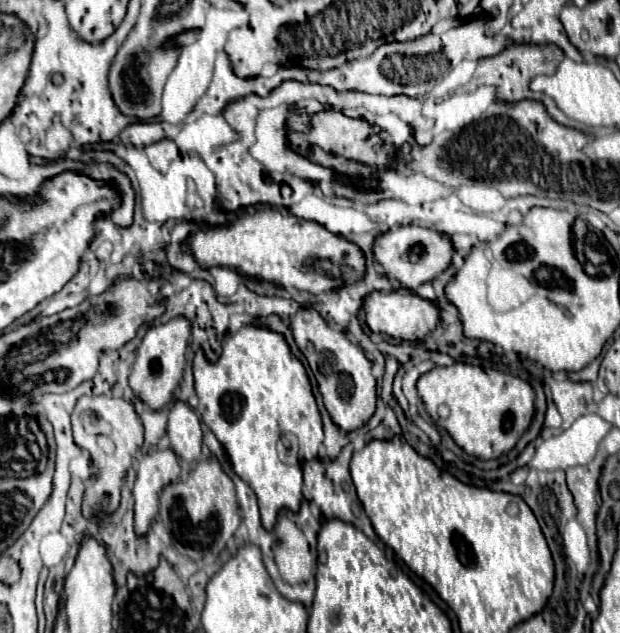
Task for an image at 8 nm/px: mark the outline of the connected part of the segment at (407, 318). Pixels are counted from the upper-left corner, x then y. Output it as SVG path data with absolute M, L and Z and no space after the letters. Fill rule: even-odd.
M371 292L363 304L363 322L371 332L413 342L423 340L439 324L439 310L429 300L411 292Z

